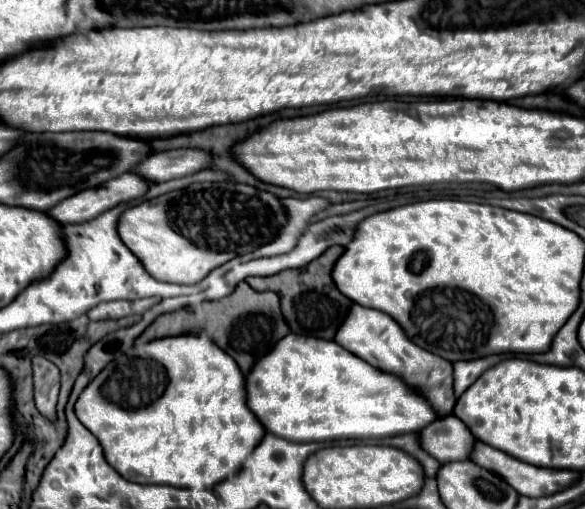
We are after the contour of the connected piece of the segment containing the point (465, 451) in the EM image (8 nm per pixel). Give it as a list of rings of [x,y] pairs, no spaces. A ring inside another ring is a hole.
[[[449,415],[441,417],[439,421],[431,421],[431,425],[425,425],[419,429],[419,445],[423,451],[431,453],[437,461],[467,461],[471,447],[475,443],[475,437],[469,433],[467,425]]]

